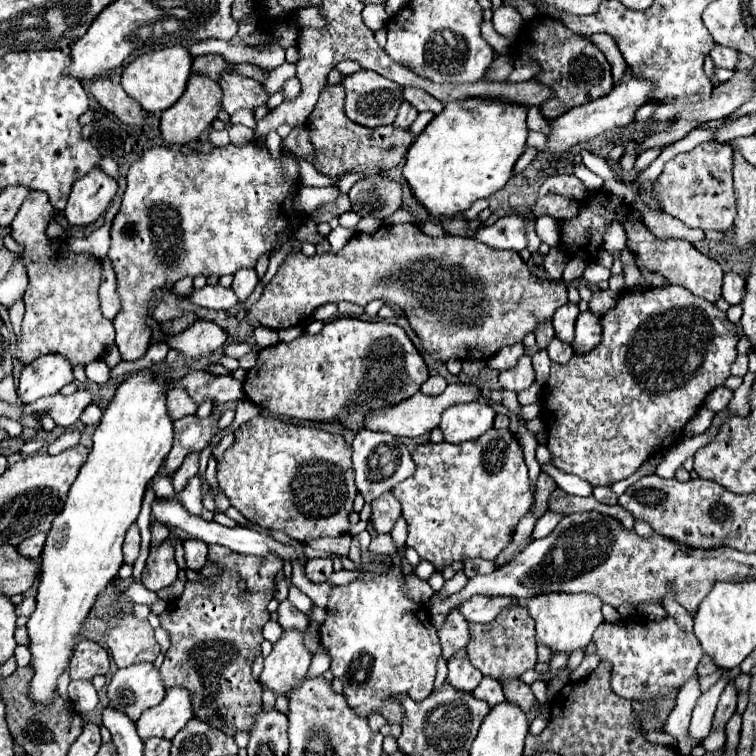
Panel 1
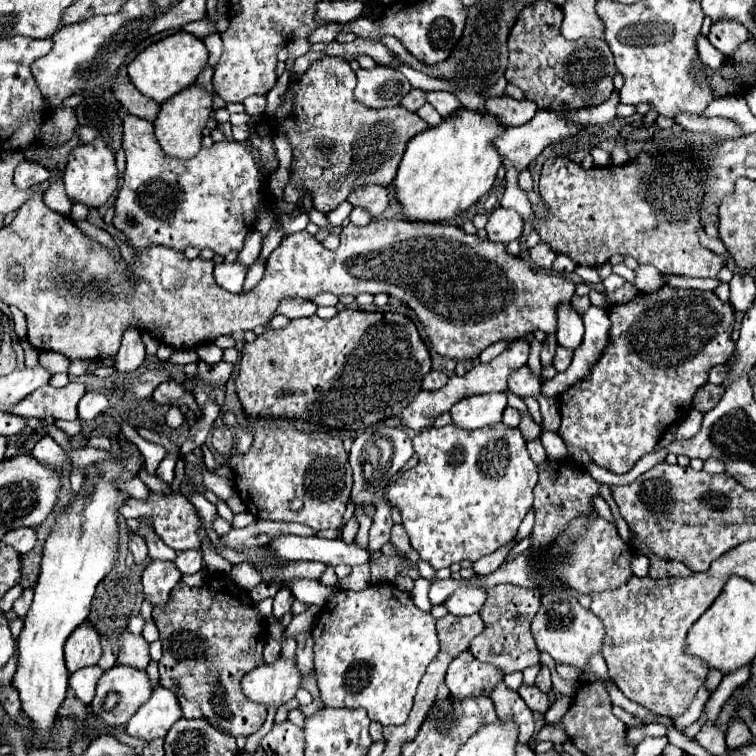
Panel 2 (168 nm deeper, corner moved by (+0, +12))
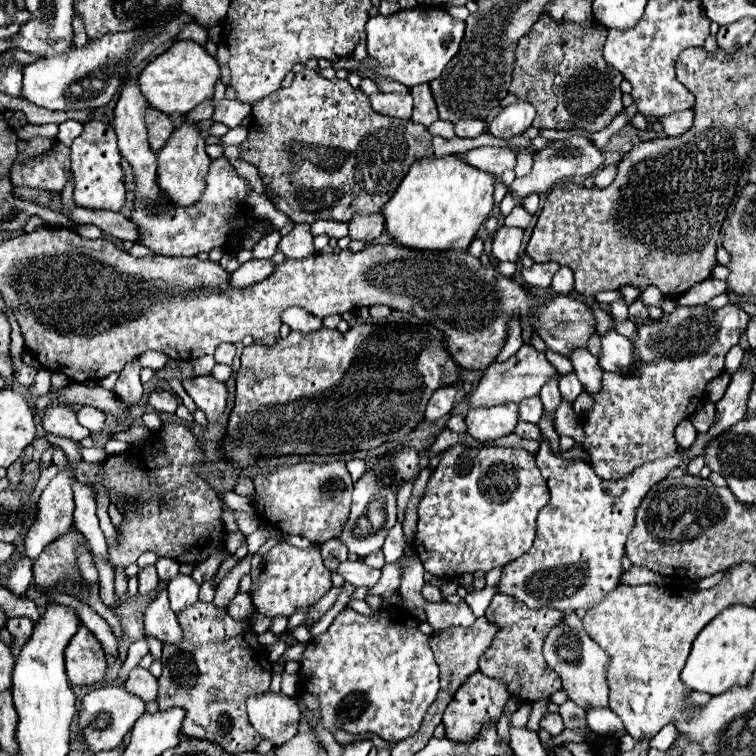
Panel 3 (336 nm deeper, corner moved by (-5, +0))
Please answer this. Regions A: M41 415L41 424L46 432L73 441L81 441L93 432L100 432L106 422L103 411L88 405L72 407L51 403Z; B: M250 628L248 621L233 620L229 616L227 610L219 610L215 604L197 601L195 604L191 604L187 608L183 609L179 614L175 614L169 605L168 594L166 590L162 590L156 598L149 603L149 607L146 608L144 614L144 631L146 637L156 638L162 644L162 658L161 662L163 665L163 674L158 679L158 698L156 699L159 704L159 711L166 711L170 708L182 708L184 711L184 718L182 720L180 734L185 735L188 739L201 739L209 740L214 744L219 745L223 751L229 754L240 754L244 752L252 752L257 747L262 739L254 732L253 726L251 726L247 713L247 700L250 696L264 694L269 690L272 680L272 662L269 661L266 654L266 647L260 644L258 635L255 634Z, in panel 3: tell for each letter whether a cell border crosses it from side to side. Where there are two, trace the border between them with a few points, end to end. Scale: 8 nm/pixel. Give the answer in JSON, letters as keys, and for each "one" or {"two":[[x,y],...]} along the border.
{"A":{"two":[[75,407],[76,419],[91,433]]},"B":{"two":[[177,615],[176,620],[182,631],[183,638],[176,644],[162,645]]}}

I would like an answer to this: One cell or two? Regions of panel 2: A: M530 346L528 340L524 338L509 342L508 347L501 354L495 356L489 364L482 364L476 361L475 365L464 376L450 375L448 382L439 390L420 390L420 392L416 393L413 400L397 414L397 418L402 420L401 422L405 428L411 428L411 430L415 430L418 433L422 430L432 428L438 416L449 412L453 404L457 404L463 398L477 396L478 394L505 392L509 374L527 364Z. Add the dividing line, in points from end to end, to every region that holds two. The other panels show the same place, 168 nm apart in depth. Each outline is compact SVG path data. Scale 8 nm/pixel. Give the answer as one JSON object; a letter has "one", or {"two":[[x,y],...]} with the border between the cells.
{"A":"one"}

